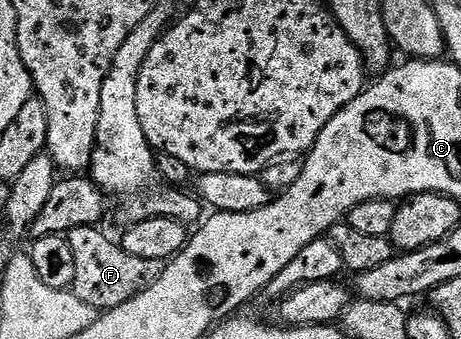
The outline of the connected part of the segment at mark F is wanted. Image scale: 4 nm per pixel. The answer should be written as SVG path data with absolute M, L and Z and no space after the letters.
M89 225L76 227L68 235L72 247L73 260L76 262L76 277L72 292L80 303L88 303L96 311L105 311L120 307L120 303L128 303L136 295L140 295L166 270L167 262L160 259L140 259L136 255L128 255L117 240L102 234L101 228Z

